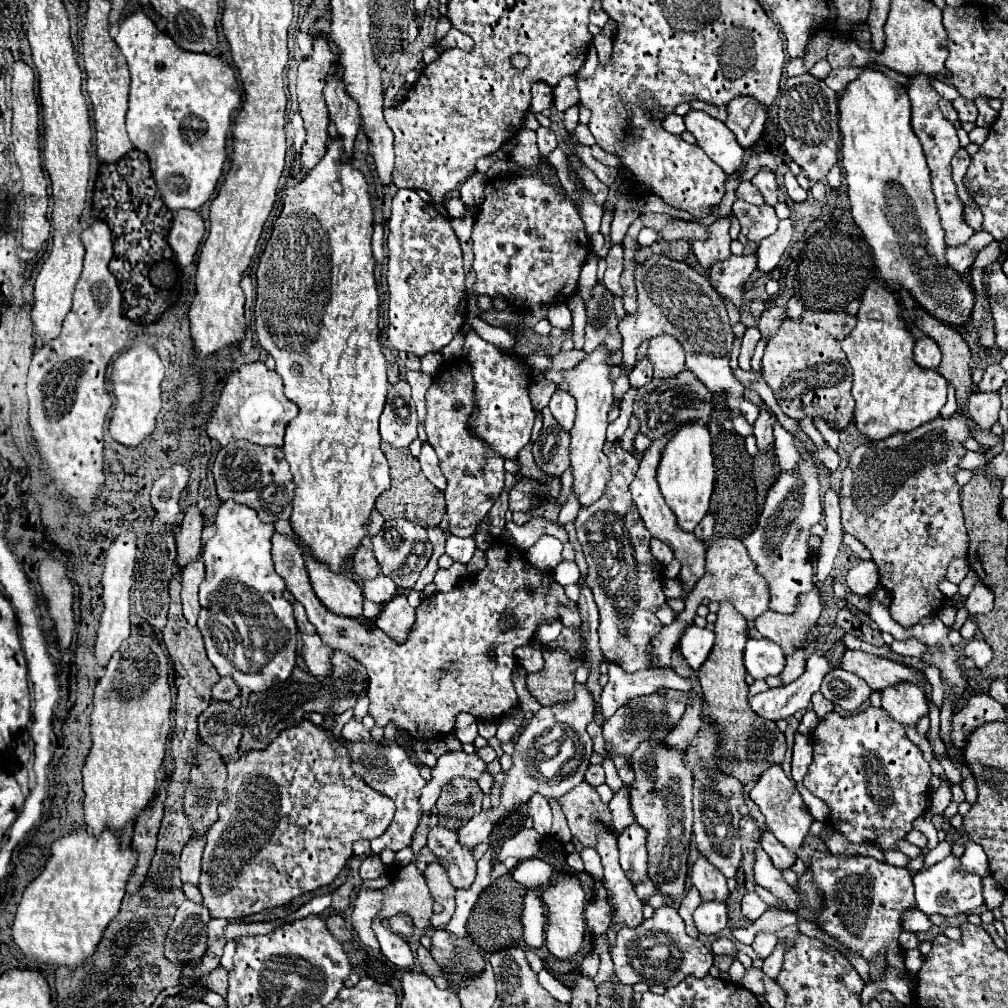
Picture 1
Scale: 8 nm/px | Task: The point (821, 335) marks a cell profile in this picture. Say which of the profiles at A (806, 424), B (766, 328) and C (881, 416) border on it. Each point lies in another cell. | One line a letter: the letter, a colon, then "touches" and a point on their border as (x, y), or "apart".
A: touches (807, 417)
B: touches (777, 330)
C: touches (850, 366)

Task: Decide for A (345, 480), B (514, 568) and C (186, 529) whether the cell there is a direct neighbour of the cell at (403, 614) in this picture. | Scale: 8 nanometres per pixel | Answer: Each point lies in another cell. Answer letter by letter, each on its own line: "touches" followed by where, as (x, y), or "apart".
A: apart
B: touches (393, 639)
C: apart

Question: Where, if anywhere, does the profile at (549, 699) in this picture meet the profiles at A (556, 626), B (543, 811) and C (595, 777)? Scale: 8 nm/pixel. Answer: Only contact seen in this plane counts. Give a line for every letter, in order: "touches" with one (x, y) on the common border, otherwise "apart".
A: touches (553, 639)
B: apart
C: apart

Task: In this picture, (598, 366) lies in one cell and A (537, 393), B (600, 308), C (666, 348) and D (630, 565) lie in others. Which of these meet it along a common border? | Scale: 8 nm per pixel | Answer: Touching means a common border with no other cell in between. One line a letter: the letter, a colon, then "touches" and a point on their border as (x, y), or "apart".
A: touches (550, 381)
B: touches (600, 347)
C: apart
D: touches (610, 476)

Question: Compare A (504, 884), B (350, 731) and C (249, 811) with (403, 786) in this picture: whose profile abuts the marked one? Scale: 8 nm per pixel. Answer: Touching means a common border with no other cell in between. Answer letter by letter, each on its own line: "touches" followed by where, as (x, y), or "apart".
A: apart
B: touches (354, 741)
C: touches (368, 786)

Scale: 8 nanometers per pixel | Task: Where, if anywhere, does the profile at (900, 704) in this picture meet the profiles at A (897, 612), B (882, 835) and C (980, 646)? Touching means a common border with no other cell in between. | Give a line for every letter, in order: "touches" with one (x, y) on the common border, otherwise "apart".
A: apart
B: touches (891, 716)
C: apart

